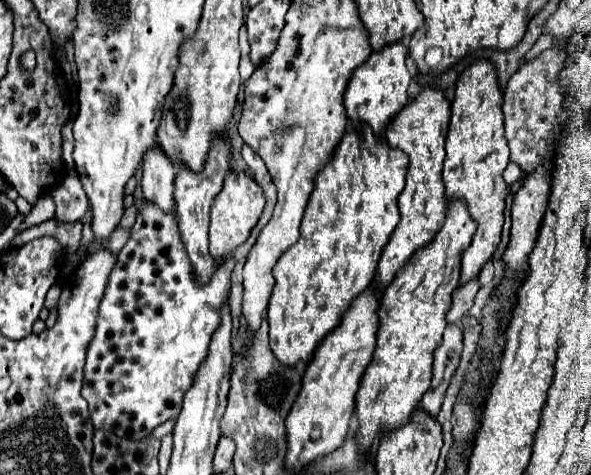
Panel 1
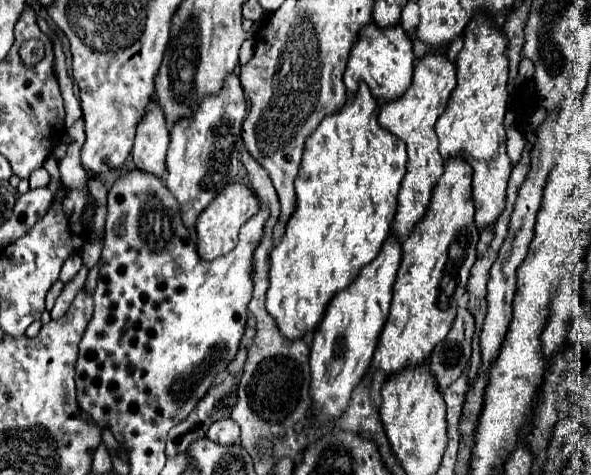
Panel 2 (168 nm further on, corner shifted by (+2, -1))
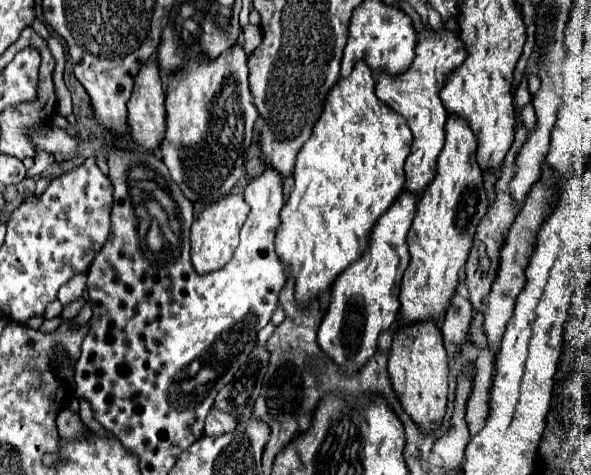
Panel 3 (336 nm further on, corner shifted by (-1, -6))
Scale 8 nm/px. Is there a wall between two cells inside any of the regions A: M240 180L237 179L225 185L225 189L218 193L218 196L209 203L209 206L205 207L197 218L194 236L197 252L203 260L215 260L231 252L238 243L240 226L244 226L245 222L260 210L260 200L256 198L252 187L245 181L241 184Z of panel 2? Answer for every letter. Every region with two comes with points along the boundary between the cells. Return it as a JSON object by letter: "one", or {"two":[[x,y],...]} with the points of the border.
{"A":"one"}

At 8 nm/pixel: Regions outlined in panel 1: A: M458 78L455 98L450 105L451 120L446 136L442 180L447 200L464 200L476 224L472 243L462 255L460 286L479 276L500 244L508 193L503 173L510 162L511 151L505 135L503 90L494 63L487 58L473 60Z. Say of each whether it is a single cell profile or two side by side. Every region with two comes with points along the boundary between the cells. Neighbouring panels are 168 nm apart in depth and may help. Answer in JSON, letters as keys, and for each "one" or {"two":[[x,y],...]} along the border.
{"A":"one"}

